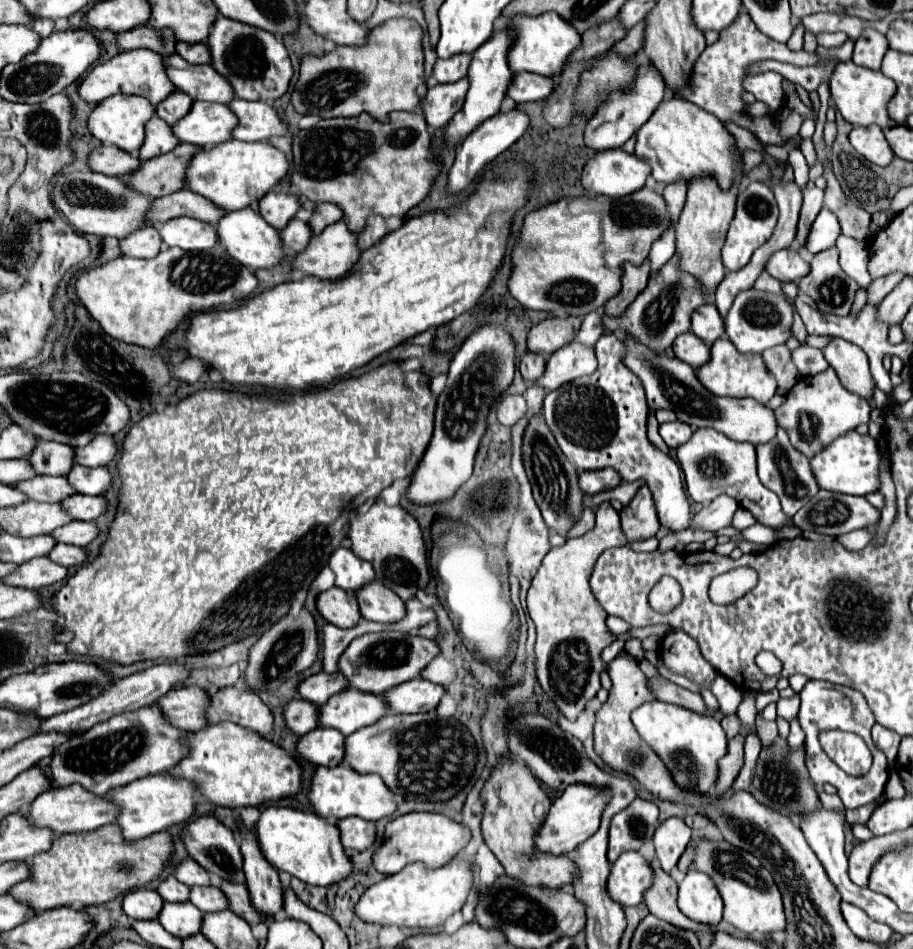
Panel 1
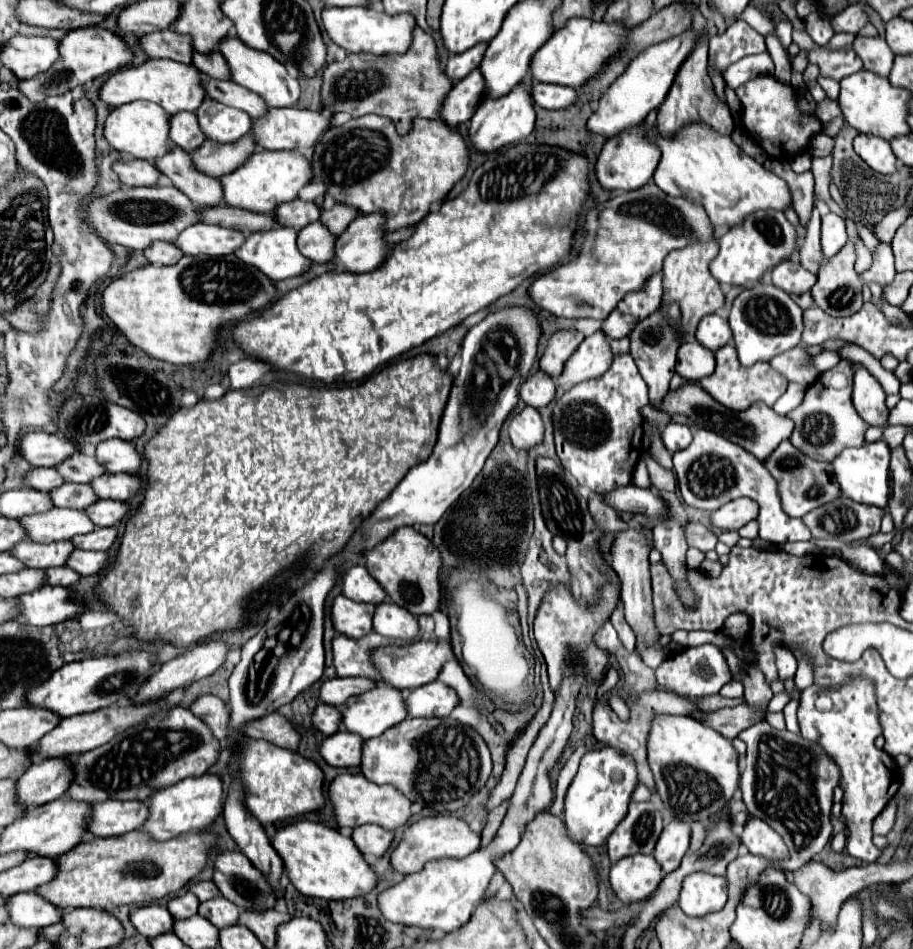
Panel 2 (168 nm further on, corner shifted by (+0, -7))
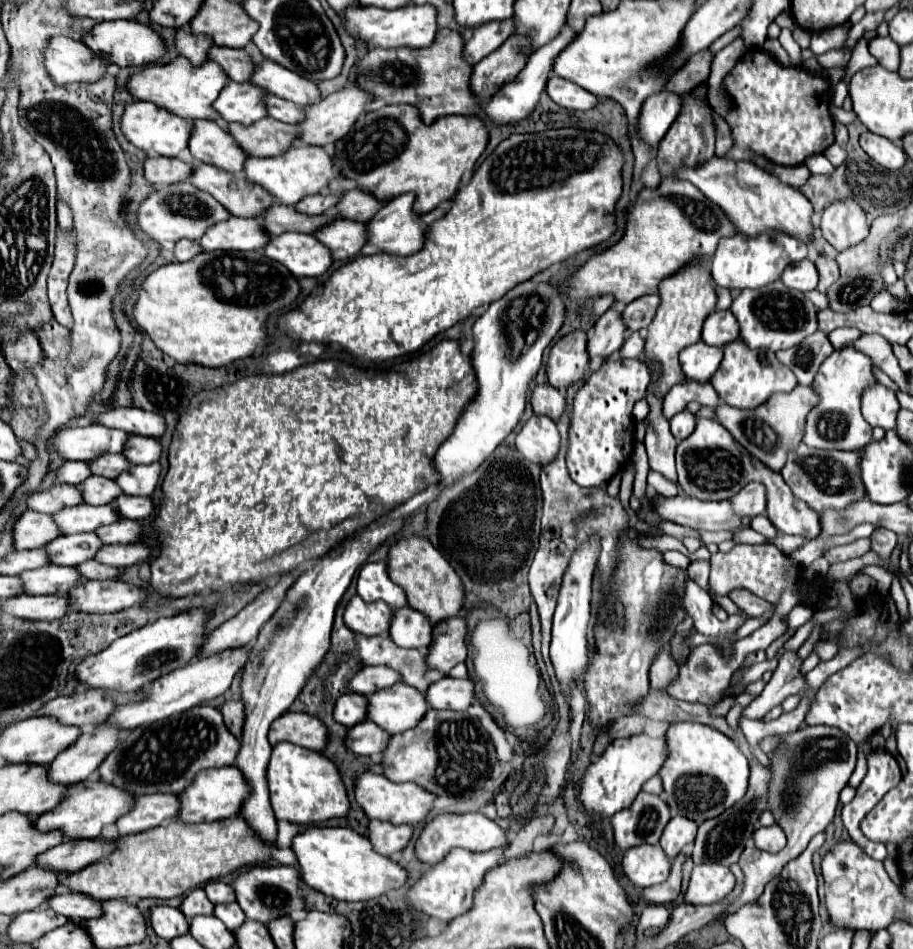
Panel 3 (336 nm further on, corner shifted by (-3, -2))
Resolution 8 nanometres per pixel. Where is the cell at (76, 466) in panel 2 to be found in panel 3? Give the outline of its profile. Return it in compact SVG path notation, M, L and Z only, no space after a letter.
M102 454L94 460L90 460L88 466L90 466L90 472L96 476L116 478L118 474L122 474L122 470L130 468L130 462L126 462L126 458L122 454Z

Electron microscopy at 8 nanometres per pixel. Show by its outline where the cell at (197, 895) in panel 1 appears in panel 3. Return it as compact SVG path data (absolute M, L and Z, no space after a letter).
M238 902L216 904L216 906L214 906L214 914L216 914L230 930L236 930L236 928L246 920L246 916L242 914L242 908L238 906Z

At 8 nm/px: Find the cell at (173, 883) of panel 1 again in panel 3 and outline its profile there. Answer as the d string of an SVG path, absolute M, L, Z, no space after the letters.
M194 888L180 904L182 914L186 916L186 920L192 920L198 914L212 914L214 906L210 906L210 900L206 898L206 892L202 888Z

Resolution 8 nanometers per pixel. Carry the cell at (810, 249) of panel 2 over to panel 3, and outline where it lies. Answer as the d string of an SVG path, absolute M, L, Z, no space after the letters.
M826 252L818 254L816 258L816 268L818 268L818 274L820 274L820 282L818 282L818 290L820 292L826 292L836 280L838 280L838 264L832 256L828 256Z

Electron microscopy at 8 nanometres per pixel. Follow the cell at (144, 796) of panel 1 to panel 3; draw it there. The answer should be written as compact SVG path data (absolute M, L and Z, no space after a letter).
M234 766L202 770L194 778L194 782L184 792L178 794L180 810L176 814L176 820L188 824L200 824L200 822L214 822L214 820L236 816L248 792L250 790L246 790L246 780L242 778L242 774L238 774L238 768Z

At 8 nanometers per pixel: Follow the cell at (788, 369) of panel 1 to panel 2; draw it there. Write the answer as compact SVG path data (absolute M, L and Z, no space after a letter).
M801 345L793 347L791 351L785 351L781 355L775 355L775 359L771 359L769 363L789 381L795 381L803 387L809 387L811 383L815 383L815 379L819 375L813 365L813 357Z

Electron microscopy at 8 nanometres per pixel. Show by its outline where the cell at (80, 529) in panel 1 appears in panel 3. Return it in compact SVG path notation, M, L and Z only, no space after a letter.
M118 520L96 530L96 536L102 540L102 544L130 544L140 538L140 530L140 524L134 520Z

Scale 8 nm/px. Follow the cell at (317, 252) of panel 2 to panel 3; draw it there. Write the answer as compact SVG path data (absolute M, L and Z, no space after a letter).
M334 220L314 232L318 242L326 242L332 252L334 260L350 260L354 258L360 248L366 244L362 242L362 230L366 224L350 222L350 220Z

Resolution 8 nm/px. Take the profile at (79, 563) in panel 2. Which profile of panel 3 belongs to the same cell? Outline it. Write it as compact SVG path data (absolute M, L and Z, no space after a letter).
M126 544L126 546L102 546L102 550L96 552L94 560L106 566L124 568L132 566L140 560L146 560L150 556L150 550L142 544Z

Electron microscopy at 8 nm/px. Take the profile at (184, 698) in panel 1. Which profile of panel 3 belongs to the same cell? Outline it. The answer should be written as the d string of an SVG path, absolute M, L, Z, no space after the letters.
M228 700L220 706L220 712L224 716L226 728L238 738L242 732L242 702L240 700Z

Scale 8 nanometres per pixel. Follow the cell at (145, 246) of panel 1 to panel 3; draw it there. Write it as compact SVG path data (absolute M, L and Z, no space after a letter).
M178 240L174 250L172 250L172 254L178 262L186 262L186 260L194 258L198 252L202 252L202 248L196 240Z

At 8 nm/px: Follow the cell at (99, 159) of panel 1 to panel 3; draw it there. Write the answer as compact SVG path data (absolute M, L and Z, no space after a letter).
M146 156L144 160L144 178L156 186L170 186L178 180L186 180L190 176L192 164L182 162L180 158L166 156Z

